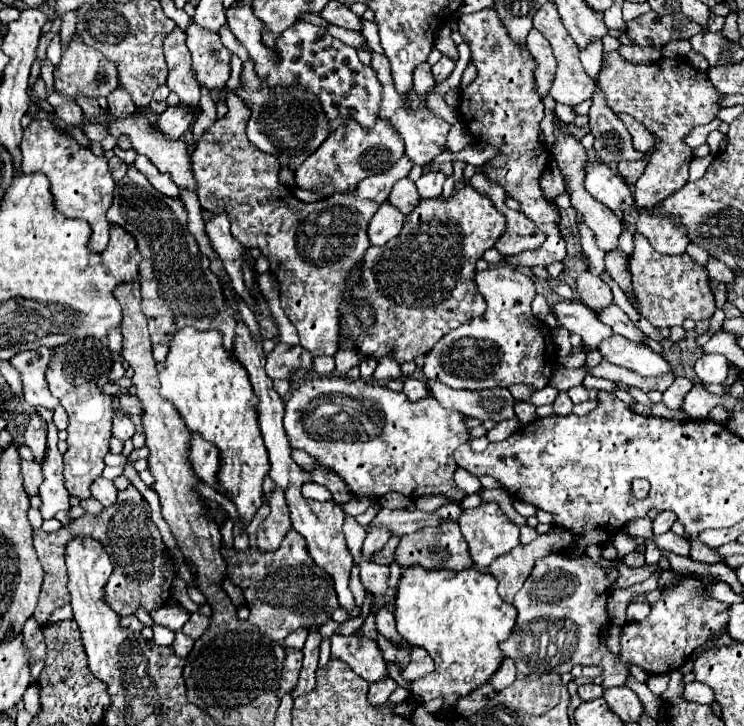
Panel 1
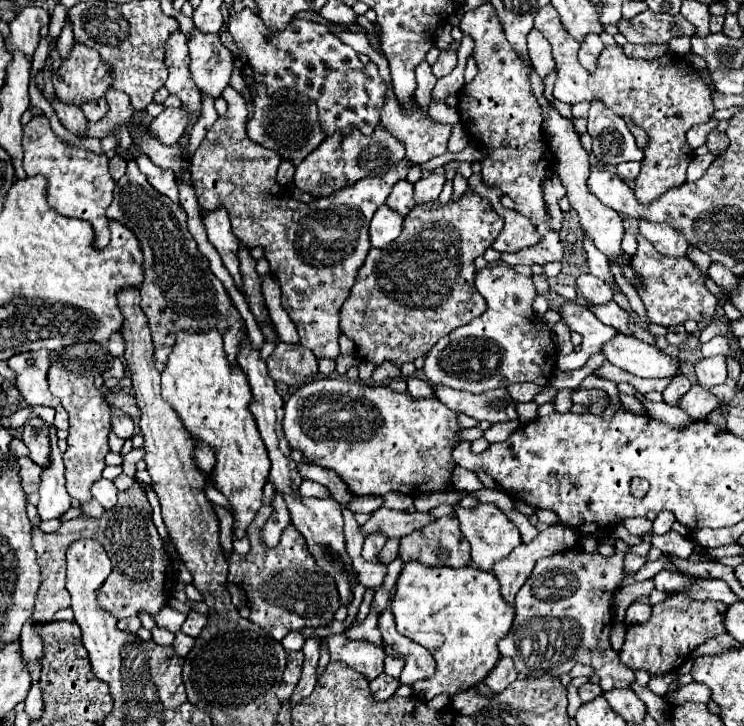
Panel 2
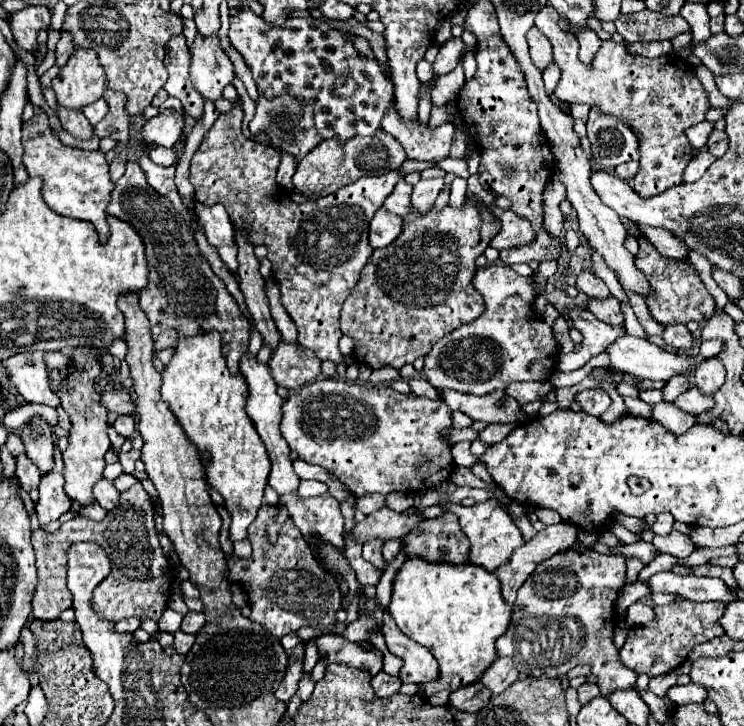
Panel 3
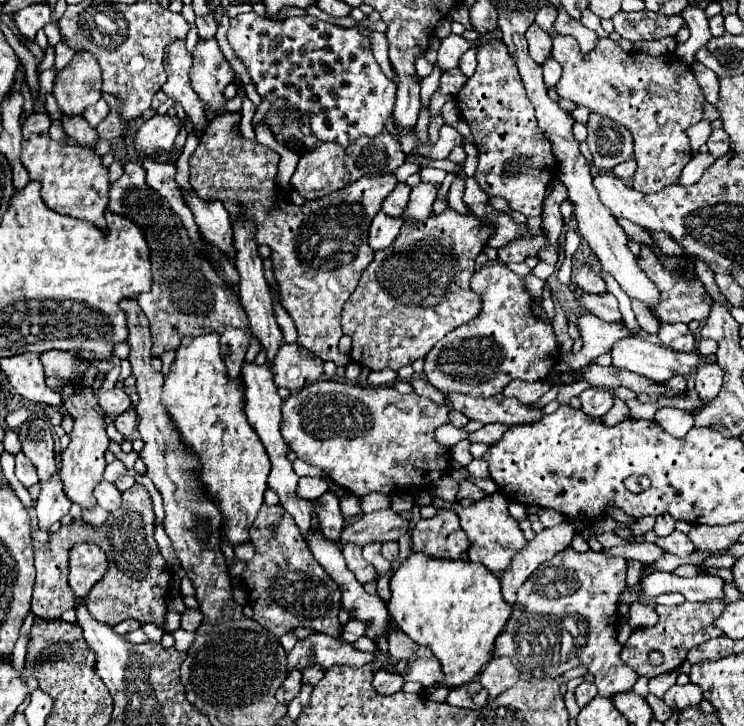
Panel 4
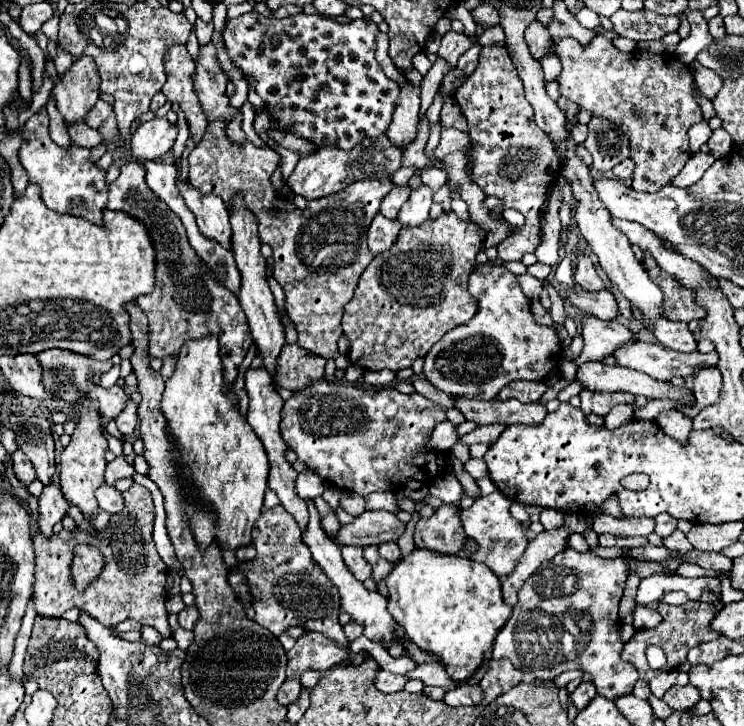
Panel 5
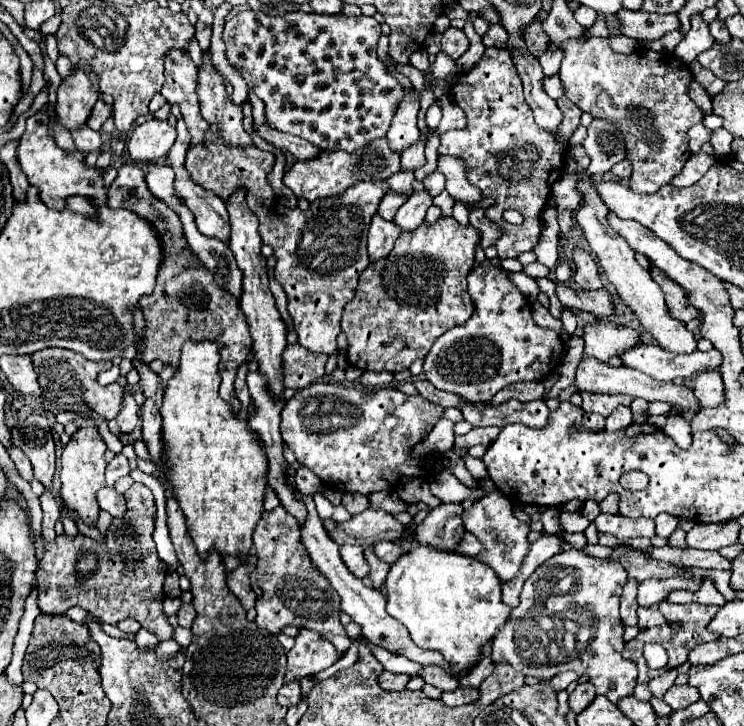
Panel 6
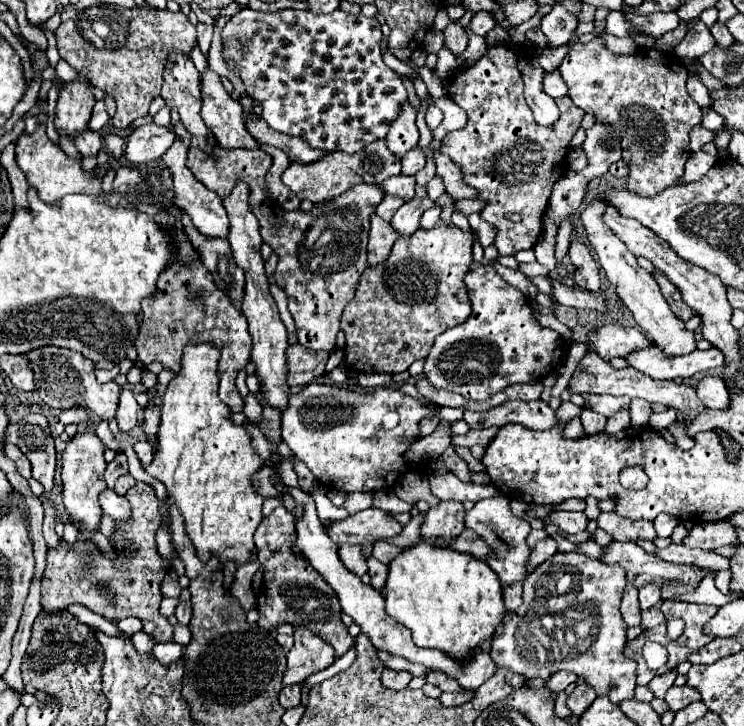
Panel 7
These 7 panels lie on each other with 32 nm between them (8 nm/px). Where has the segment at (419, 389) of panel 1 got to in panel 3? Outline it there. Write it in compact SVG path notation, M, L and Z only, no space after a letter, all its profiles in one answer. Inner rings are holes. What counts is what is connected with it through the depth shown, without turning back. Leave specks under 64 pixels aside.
M410 378L408 380L410 384L410 392L414 396L424 396L424 398L430 398L430 400L438 400L438 390L432 388L432 384L428 384L428 380L422 380L422 378Z

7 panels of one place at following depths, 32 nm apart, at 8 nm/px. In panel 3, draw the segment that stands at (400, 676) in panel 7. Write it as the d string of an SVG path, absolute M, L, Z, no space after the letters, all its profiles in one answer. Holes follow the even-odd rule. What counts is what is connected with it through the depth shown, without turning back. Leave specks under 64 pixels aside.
M380 672L380 674L376 674L374 678L372 678L372 690L374 690L374 694L376 696L380 696L380 698L390 698L392 694L396 694L398 690L400 690L400 686L402 686L402 682L400 682L400 678L396 678L396 676L390 676L390 674L386 674L386 672Z

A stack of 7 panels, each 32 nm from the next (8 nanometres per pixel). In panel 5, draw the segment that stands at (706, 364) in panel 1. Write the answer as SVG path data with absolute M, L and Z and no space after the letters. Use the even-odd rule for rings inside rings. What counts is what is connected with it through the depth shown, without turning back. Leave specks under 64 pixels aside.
M716 366L700 368L698 374L696 374L696 378L694 378L694 396L696 396L696 403L692 408L681 407L680 410L693 419L704 406L714 404L718 400L720 388L722 388L722 374L720 374L720 370Z

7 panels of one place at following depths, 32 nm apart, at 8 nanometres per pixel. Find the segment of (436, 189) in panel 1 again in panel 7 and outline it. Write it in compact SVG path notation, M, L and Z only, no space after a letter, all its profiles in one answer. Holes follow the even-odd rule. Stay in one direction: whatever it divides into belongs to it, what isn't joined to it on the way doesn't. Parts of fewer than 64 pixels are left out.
M414 196L412 200L408 200L406 204L402 204L402 208L394 214L392 218L392 226L396 228L398 234L408 236L412 232L416 232L416 228L420 228L420 218L424 214L424 210L428 210L430 206L434 206L434 202L426 196L426 198L418 198Z

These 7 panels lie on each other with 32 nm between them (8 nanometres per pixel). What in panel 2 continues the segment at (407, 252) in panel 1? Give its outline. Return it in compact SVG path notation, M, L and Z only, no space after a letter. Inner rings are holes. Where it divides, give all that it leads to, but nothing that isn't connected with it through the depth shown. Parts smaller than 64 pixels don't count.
M466 190L460 200L450 200L448 204L436 200L414 206L414 210L404 218L404 230L396 240L384 248L368 250L356 284L342 306L340 328L342 334L356 342L358 356L376 366L384 360L402 366L404 362L414 362L418 356L426 356L442 336L478 318L486 310L486 302L474 286L474 260L494 244L502 226L504 220L494 212L490 202L472 190Z

